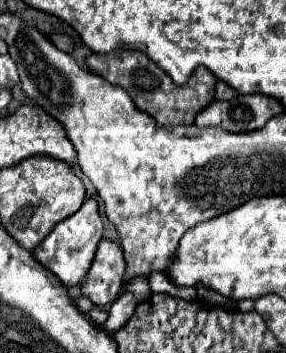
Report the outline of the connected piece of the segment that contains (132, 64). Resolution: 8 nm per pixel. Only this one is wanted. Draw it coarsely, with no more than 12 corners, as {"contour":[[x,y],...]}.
{"contour":[[140,50],[90,54],[86,64],[172,128],[194,124],[218,80],[204,66],[188,84]]}

